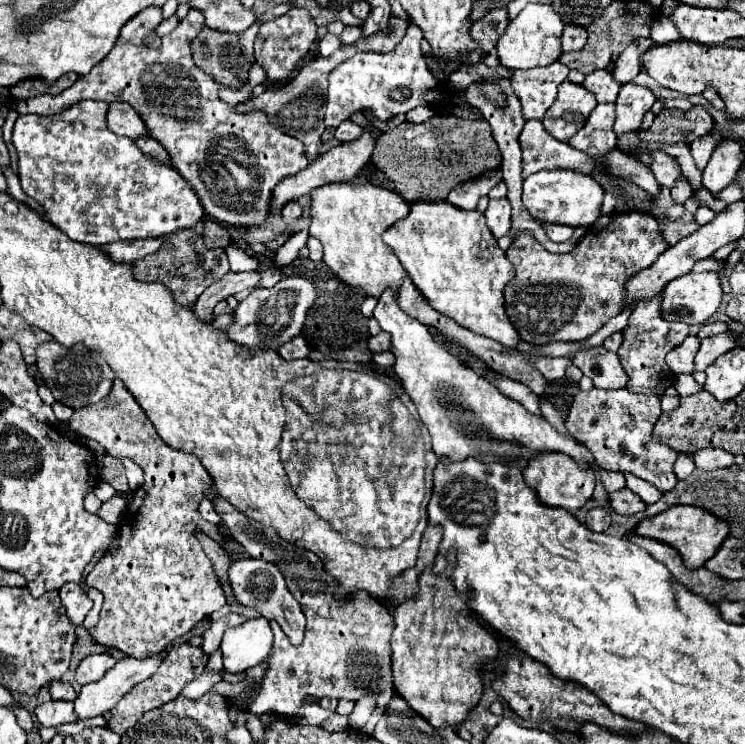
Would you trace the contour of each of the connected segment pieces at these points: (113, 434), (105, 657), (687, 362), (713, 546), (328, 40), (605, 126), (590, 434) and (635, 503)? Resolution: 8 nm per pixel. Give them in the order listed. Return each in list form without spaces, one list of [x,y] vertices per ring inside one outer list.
[[[119,379],[113,381],[111,393],[103,397],[103,401],[75,409],[69,425],[75,433],[101,443],[111,457],[129,457],[145,471],[145,483],[134,492],[134,497],[128,502],[127,516],[119,527],[119,547],[113,553],[101,557],[101,561],[87,575],[87,585],[99,589],[105,597],[103,609],[99,613],[99,623],[95,629],[91,629],[91,637],[97,643],[117,647],[135,659],[147,659],[159,653],[167,653],[165,649],[177,637],[183,637],[199,621],[207,619],[213,611],[219,611],[225,605],[225,595],[221,591],[213,565],[195,539],[195,531],[199,529],[213,537],[217,543],[223,541],[217,525],[207,523],[197,511],[201,499],[205,497],[205,489],[213,487],[211,475],[207,473],[207,469],[203,469],[201,461],[195,455],[183,453],[179,449],[169,449],[169,445],[161,441],[151,421],[147,421],[143,409],[139,409],[135,397],[127,393],[123,381]]]
[[[99,653],[99,655],[89,655],[81,661],[81,665],[77,667],[77,683],[79,685],[87,685],[91,681],[99,681],[99,677],[103,677],[103,673],[107,673],[107,669],[111,669],[111,665],[115,665],[115,657],[111,657],[109,653]]]
[[[689,335],[681,345],[677,345],[675,349],[671,349],[671,353],[667,353],[665,361],[669,365],[669,369],[673,373],[693,373],[693,357],[699,351],[699,339]]]
[[[675,505],[653,517],[645,517],[635,531],[639,535],[659,539],[663,543],[671,543],[671,547],[675,547],[683,555],[685,565],[691,565],[691,569],[697,569],[697,567],[703,567],[719,551],[721,543],[729,535],[729,525],[727,521],[719,521],[719,517],[715,517],[713,513],[707,513],[705,509],[693,507],[693,505]]]
[[[327,33],[321,41],[319,41],[319,53],[321,55],[327,55],[327,53],[333,53],[337,47],[341,45],[341,41],[339,41],[339,37],[335,37],[335,35],[331,35],[331,33]]]
[[[599,103],[583,129],[569,139],[569,145],[591,157],[607,155],[617,145],[617,135],[613,135],[613,123],[615,103]]]
[[[589,389],[579,391],[571,403],[569,417],[565,421],[569,433],[585,443],[601,469],[607,471],[629,471],[651,485],[661,493],[675,487],[677,477],[673,473],[673,463],[679,453],[671,447],[657,445],[651,441],[651,431],[655,421],[661,415],[661,397],[659,395],[639,395],[629,389]]]
[[[621,489],[621,491],[615,491],[609,495],[609,501],[611,501],[611,507],[621,513],[621,515],[633,515],[637,511],[643,511],[647,505],[643,503],[643,499],[639,495],[635,495],[631,489]]]

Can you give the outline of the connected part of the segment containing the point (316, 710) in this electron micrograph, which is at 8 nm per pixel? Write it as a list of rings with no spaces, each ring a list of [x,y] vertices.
[[[317,703],[313,705],[303,705],[299,711],[297,711],[297,721],[301,725],[321,725],[331,713],[321,709]]]

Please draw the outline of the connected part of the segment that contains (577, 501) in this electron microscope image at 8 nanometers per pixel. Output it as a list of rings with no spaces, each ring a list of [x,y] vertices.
[[[549,451],[549,453],[533,453],[525,471],[523,471],[525,483],[529,487],[533,487],[539,495],[539,499],[545,505],[551,507],[563,507],[567,511],[577,511],[579,507],[585,505],[587,499],[593,497],[593,489],[595,489],[595,473],[591,467],[583,467],[581,463],[573,461],[573,457],[565,455],[565,453],[557,453],[557,451]]]

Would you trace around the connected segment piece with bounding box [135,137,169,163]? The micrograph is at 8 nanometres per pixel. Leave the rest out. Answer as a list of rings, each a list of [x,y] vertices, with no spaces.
[[[137,137],[137,139],[135,139],[135,145],[137,145],[145,155],[151,155],[151,157],[163,161],[163,163],[169,161],[167,151],[165,151],[165,149],[159,145],[159,141],[155,141],[153,137]]]

